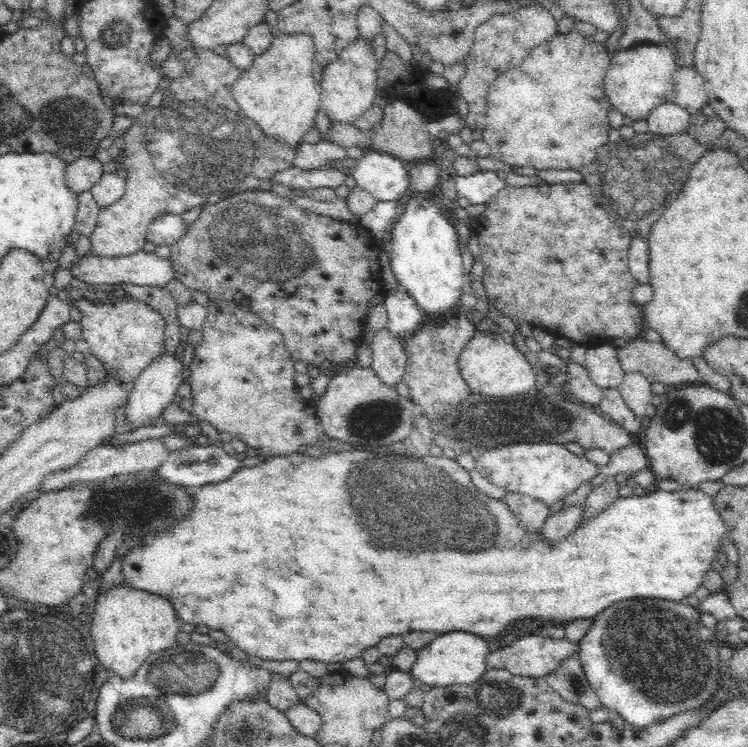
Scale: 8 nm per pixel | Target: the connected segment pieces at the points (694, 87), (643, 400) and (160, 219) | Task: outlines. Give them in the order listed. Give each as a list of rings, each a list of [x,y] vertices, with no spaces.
[[[679,67],[673,74],[674,98],[672,102],[686,109],[691,115],[709,104],[703,78],[694,67]]]
[[[640,372],[625,373],[619,392],[624,402],[630,407],[635,416],[646,419],[646,406],[653,396],[650,388],[651,383]]]
[[[161,214],[152,220],[146,231],[146,242],[171,246],[186,232],[187,225],[179,214]]]

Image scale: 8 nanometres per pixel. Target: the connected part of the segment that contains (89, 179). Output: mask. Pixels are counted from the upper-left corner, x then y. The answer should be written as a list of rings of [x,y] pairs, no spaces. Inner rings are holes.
[[[76,158],[74,162],[67,164],[65,170],[66,187],[80,194],[91,190],[103,175],[102,164],[95,158]]]

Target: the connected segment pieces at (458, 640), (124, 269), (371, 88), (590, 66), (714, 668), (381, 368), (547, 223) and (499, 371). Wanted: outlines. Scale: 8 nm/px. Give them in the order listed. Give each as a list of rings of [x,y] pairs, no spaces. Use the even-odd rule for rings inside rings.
[[[452,631],[440,634],[424,648],[417,651],[418,658],[410,668],[412,678],[418,678],[428,686],[469,685],[482,678],[488,669],[486,658],[490,654],[486,638],[466,631]]]
[[[143,249],[134,254],[120,255],[116,258],[99,258],[86,253],[82,259],[76,260],[70,268],[72,276],[89,284],[114,284],[132,283],[138,286],[159,286],[164,288],[172,279],[176,279],[176,269],[172,258],[158,257],[155,253],[145,252]]]
[[[360,37],[343,48],[332,62],[323,66],[319,82],[321,109],[328,115],[330,122],[351,124],[375,104],[374,98],[379,94],[376,84],[378,67],[371,43]]]
[[[571,30],[566,34],[556,33],[554,37],[549,38],[542,45],[533,48],[528,56],[514,68],[506,70],[489,86],[487,92],[487,117],[486,126],[483,128],[483,139],[490,148],[492,158],[502,161],[511,167],[529,166],[538,170],[556,169],[556,170],[579,170],[581,166],[592,163],[596,160],[599,148],[608,141],[608,112],[610,112],[610,101],[604,92],[604,77],[607,70],[610,70],[610,50],[604,43],[596,43],[590,36],[583,36],[576,30]]]
[[[629,598],[620,602],[615,602],[605,608],[600,614],[593,618],[592,625],[586,632],[586,635],[578,642],[579,659],[584,669],[587,681],[595,690],[597,697],[604,707],[609,710],[616,710],[618,714],[631,725],[638,728],[644,728],[651,724],[662,722],[671,716],[680,714],[680,712],[689,711],[690,709],[699,708],[703,706],[710,696],[715,692],[717,686],[717,676],[719,675],[719,668],[723,665],[718,658],[720,647],[717,645],[715,638],[716,632],[706,627],[700,621],[701,611],[696,607],[688,605],[687,602],[669,601],[659,598]]]
[[[380,329],[373,334],[370,348],[374,359],[371,368],[387,388],[396,390],[397,383],[404,379],[406,372],[404,341],[394,337],[390,331]]]
[[[585,181],[558,184],[541,183],[537,186],[520,187],[506,184],[485,205],[484,212],[476,218],[478,224],[476,234],[481,249],[480,259],[483,263],[483,286],[492,306],[497,308],[501,314],[506,314],[511,320],[526,320],[526,322],[530,322],[530,325],[544,330],[554,338],[564,337],[574,344],[585,345],[588,348],[604,343],[610,344],[616,338],[624,338],[626,341],[636,339],[640,331],[646,328],[641,312],[642,307],[632,299],[632,290],[639,284],[630,272],[628,262],[632,234],[628,233],[628,230],[624,230],[622,224],[617,223],[608,214]],[[604,284],[610,284],[610,286],[618,284],[620,288],[596,288],[596,286],[604,286]]]
[[[482,331],[467,342],[459,356],[459,370],[466,385],[476,394],[510,398],[535,388],[536,371],[528,364],[526,356],[513,342],[505,342],[498,333],[490,331]]]

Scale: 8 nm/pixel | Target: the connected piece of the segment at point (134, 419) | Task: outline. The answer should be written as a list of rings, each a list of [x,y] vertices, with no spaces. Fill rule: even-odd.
[[[167,354],[158,356],[146,370],[140,372],[140,376],[133,382],[133,390],[128,398],[128,403],[123,409],[124,422],[130,423],[135,430],[140,426],[149,426],[149,421],[162,420],[164,409],[173,402],[177,395],[179,386],[184,382],[183,371],[185,362],[178,354]]]

